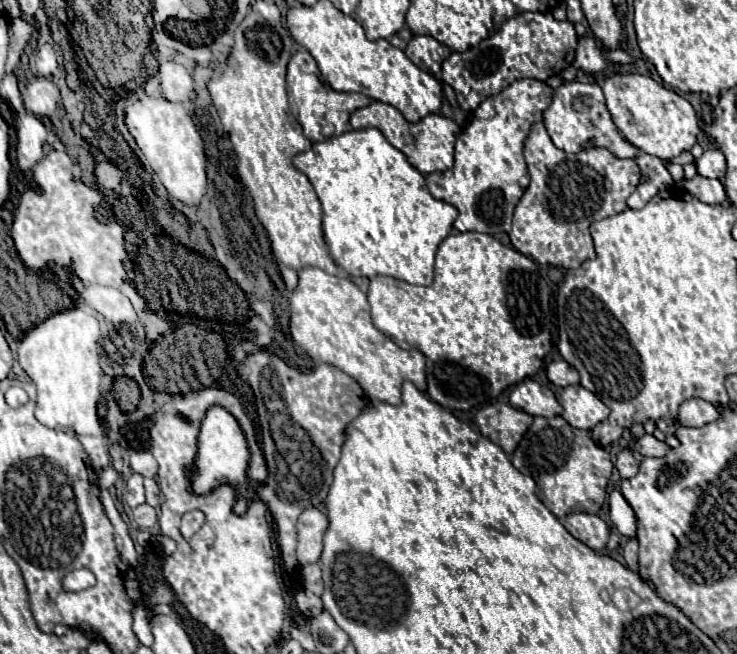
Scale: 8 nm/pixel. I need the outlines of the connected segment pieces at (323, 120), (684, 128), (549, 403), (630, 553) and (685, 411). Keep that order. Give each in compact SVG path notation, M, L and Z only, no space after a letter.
M300 48L288 62L288 74L286 74L286 84L288 84L288 100L290 100L290 112L292 116L300 122L304 128L306 138L312 142L324 140L324 126L334 126L332 136L340 136L346 130L350 130L350 114L358 108L364 108L370 104L370 98L364 94L356 92L336 92L332 90L322 78L320 70L316 66L316 60L310 56L308 50Z
M614 74L602 82L602 90L614 124L620 128L624 138L638 146L642 152L670 162L680 152L690 150L696 144L700 126L692 104L678 96L674 90L654 82L650 76Z
M522 380L514 386L510 392L510 404L514 408L520 408L532 416L544 416L554 418L562 414L562 408L554 396L554 392L548 386L540 386L534 380Z
M628 538L626 546L624 546L624 560L628 564L630 570L638 570L638 540L636 538Z
M690 398L684 400L680 404L680 412L678 412L678 422L682 426L690 426L690 428L700 428L712 420L718 418L718 410L714 404L702 400L702 398Z

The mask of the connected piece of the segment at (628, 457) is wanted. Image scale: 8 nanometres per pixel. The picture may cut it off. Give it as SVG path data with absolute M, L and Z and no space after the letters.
M626 448L626 450L622 450L622 452L618 454L618 458L616 458L616 468L618 468L618 472L620 472L622 478L632 478L632 476L636 476L636 472L638 472L638 458L634 456L632 448Z

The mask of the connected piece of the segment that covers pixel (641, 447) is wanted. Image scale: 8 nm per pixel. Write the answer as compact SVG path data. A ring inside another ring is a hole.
M644 434L642 438L638 438L638 440L636 440L634 450L636 450L638 454L642 454L642 456L660 458L660 456L664 456L670 448L668 448L668 444L666 444L666 442L660 442L660 440L656 440L654 436Z

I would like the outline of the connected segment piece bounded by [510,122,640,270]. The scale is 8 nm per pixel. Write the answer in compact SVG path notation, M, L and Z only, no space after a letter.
M536 122L524 142L524 158L530 172L530 186L516 204L510 230L512 246L524 256L572 270L596 256L590 224L626 210L626 198L640 182L640 168L634 160L620 160L608 150L590 148L578 154L558 150L544 124Z

